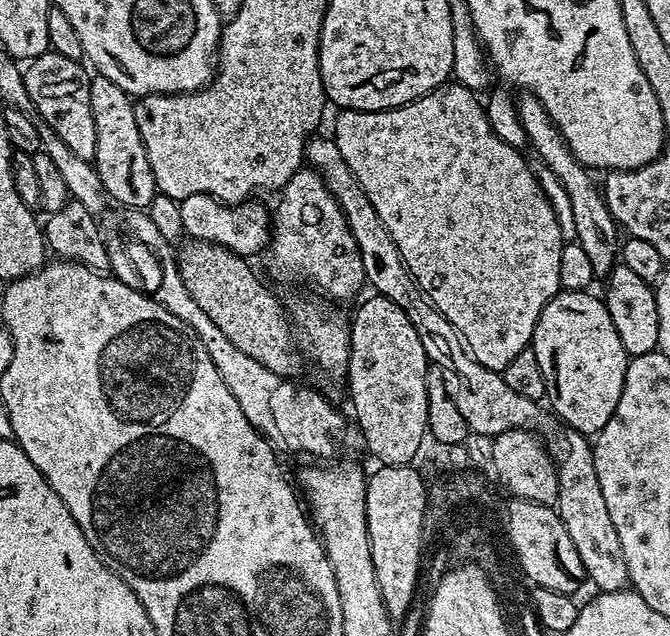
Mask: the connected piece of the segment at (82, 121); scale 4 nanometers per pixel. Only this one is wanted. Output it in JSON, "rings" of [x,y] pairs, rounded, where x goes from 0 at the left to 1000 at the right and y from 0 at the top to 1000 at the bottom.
{"rings":[[[73,79],[45,96],[34,116],[39,148],[45,148],[52,181],[72,195],[75,204],[81,204],[81,211],[87,211],[87,217],[116,242],[116,248],[142,253],[143,212],[140,179],[134,179],[133,108],[118,94]]]}

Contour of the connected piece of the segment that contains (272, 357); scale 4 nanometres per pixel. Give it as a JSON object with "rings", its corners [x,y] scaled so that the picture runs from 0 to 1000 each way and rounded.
{"rings":[[[276,376],[267,385],[263,417],[269,421],[272,443],[284,456],[284,469],[313,498],[313,506],[361,550],[379,569],[391,569],[397,582],[425,594],[446,593],[457,574],[457,561],[439,527],[433,497],[424,492],[418,472],[388,447],[382,428],[372,410],[354,403],[343,392],[312,379]]]}

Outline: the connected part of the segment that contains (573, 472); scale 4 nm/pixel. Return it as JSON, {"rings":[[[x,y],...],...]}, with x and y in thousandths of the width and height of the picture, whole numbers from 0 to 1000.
{"rings":[[[461,219],[460,225],[454,228],[454,244],[458,256],[478,275],[481,286],[487,286],[493,305],[499,305],[499,311],[522,355],[522,368],[528,368],[528,381],[534,381],[534,399],[540,406],[540,425],[548,451],[551,454],[555,451],[554,458],[563,465],[582,469],[582,475],[588,475],[588,481],[594,481],[594,487],[600,487],[600,494],[606,494],[606,500],[612,500],[612,513],[618,513],[618,519],[624,519],[624,531],[630,536],[630,550],[636,550],[640,568],[657,585],[657,593],[663,596],[663,610],[667,613],[670,626],[678,632],[678,638],[684,638],[690,657],[696,657],[700,681],[710,684],[712,679],[716,686],[728,686],[727,689],[748,686],[755,676],[767,676],[769,673],[801,676],[809,681],[818,715],[824,719],[824,726],[830,733],[830,750],[833,752],[833,777],[827,797],[836,807],[839,821],[845,827],[845,840],[851,840],[851,852],[857,852],[857,858],[869,877],[869,890],[876,910],[879,914],[884,910],[891,918],[888,923],[899,931],[933,929],[940,918],[934,896],[934,877],[928,871],[928,852],[922,852],[922,833],[916,833],[916,821],[910,821],[910,802],[904,802],[904,783],[899,783],[899,764],[893,764],[893,745],[887,739],[887,714],[879,687],[857,678],[840,664],[831,664],[816,646],[812,649],[806,643],[807,637],[801,631],[779,626],[769,613],[761,613],[761,607],[755,607],[751,590],[742,580],[719,575],[719,569],[713,569],[704,561],[704,552],[694,544],[693,533],[687,530],[684,519],[678,519],[678,513],[672,513],[672,506],[666,506],[663,495],[639,473],[633,458],[627,454],[624,443],[612,431],[606,412],[600,412],[600,399],[594,399],[594,387],[588,387],[588,374],[582,374],[576,355],[570,355],[570,343],[564,343],[564,330],[558,330],[552,311],[546,311],[546,299],[540,299],[534,280],[528,280],[522,261],[516,261],[516,248],[510,248],[510,236],[504,236],[500,219],[472,219]]]}

